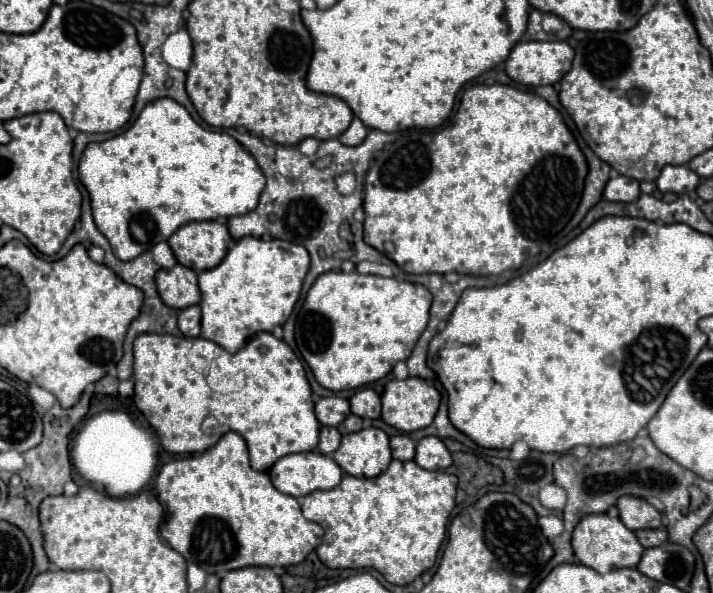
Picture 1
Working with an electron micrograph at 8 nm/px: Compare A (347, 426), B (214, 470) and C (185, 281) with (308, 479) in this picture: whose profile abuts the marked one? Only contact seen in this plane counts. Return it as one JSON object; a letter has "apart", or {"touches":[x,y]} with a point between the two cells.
{"A":"apart","B":{"touches":[280,490]},"C":"apart"}

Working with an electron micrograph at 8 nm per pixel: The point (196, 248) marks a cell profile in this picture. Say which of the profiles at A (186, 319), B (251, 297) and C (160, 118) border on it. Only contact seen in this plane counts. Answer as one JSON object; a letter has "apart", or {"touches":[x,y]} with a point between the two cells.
{"A":"apart","B":{"touches":[219,262]},"C":{"touches":[191,222]}}

